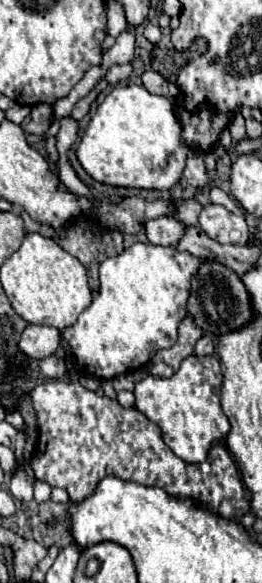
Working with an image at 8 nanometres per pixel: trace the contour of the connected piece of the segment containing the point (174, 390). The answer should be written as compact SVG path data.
M191 355L171 377L149 375L141 379L135 385L135 407L161 427L165 443L177 457L187 463L203 463L211 443L229 433L229 421L219 403L221 381L223 375L217 357Z

